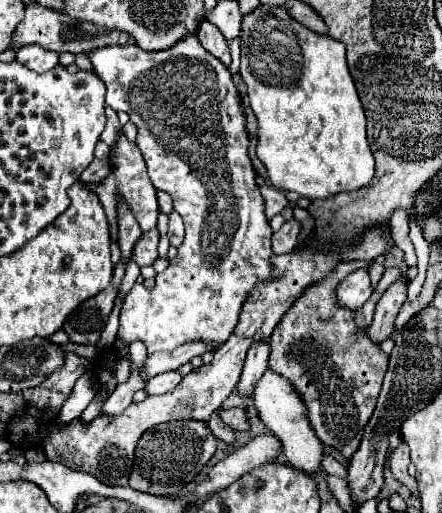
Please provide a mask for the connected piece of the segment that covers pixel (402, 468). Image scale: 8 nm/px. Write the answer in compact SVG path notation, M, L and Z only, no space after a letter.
M400 442L400 446L392 452L390 456L390 470L392 474L402 482L406 484L414 496L418 496L418 488L416 488L416 482L414 478L408 474L408 464L410 464L410 448L406 446L406 442Z

